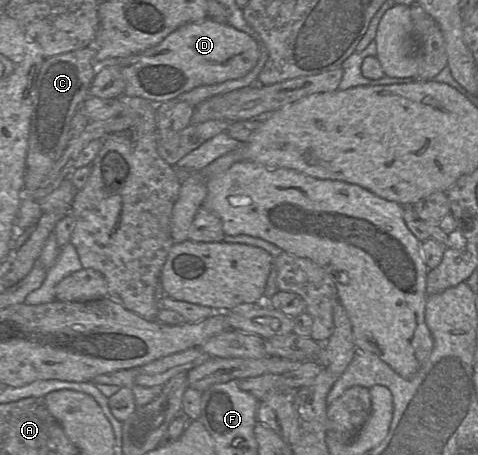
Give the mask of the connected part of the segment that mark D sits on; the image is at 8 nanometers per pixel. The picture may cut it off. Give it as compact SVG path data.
M211 18L187 23L170 33L159 44L135 55L107 60L93 78L89 96L102 99L121 97L123 94L144 98L153 104L164 103L202 85L212 85L244 77L257 64L260 51L257 42L228 22L219 23Z

